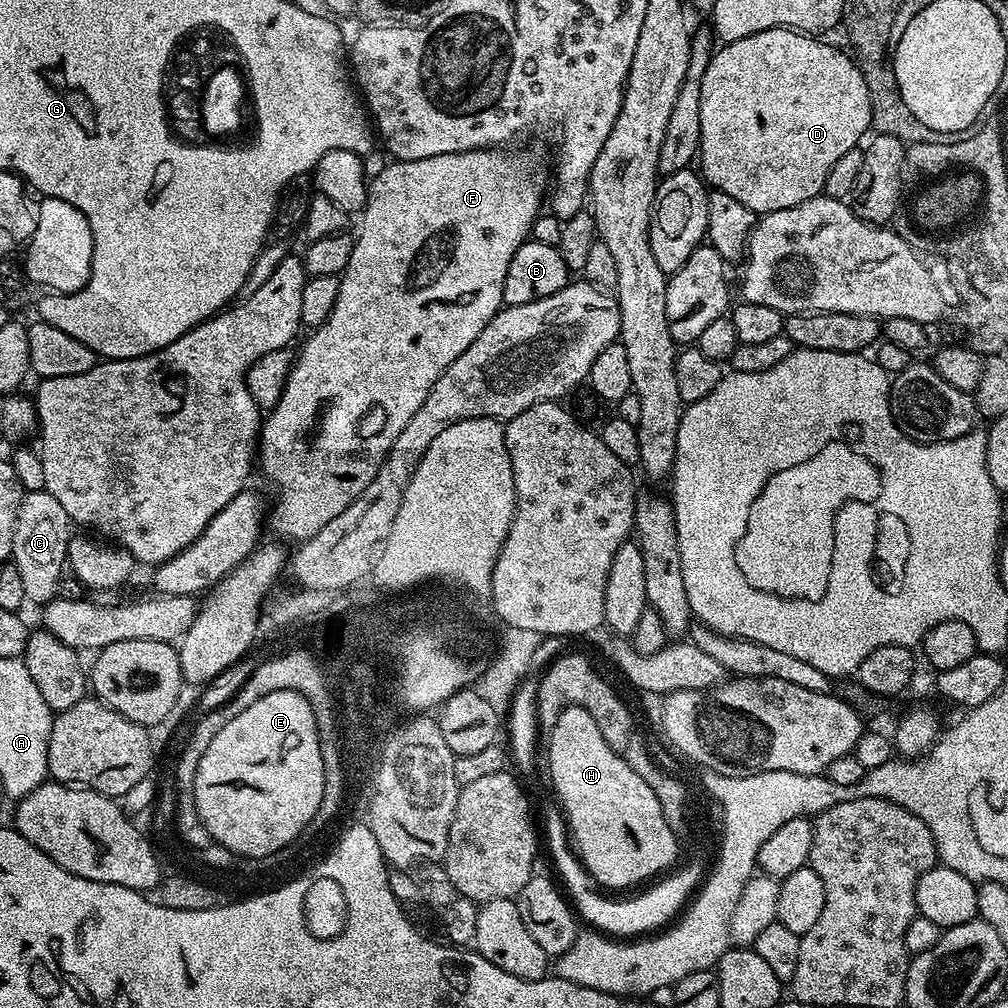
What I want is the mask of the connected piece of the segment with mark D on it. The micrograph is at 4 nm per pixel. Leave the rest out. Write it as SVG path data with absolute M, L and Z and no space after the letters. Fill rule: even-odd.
M771 28L762 30L758 34L750 34L750 38L738 38L729 44L721 43L713 51L710 62L706 66L706 74L702 74L700 87L700 151L698 153L698 165L700 164L698 172L709 189L730 194L734 202L742 202L742 206L757 214L786 210L790 206L798 206L810 198L821 195L834 162L838 162L842 154L857 147L865 139L864 131L872 128L872 115L870 114L870 94L866 90L860 65L848 52L849 57L846 53L839 52L834 45L823 44L820 40L823 39L812 34L794 32L791 28Z

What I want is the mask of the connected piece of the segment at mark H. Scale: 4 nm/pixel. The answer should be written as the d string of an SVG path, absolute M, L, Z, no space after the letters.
M567 708L554 722L554 730L547 733L546 740L548 772L568 815L566 824L575 851L589 877L597 885L643 885L647 876L657 875L656 868L671 869L674 837L665 825L662 806L656 804L654 790L646 786L633 765L628 765L625 757L616 756L600 739L598 722L586 710Z

